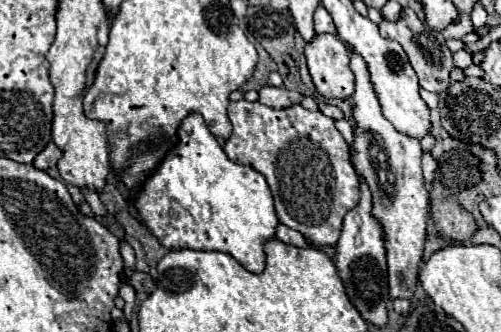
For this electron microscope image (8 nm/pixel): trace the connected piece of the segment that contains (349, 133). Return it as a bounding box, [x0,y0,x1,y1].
[336,120,354,146]

